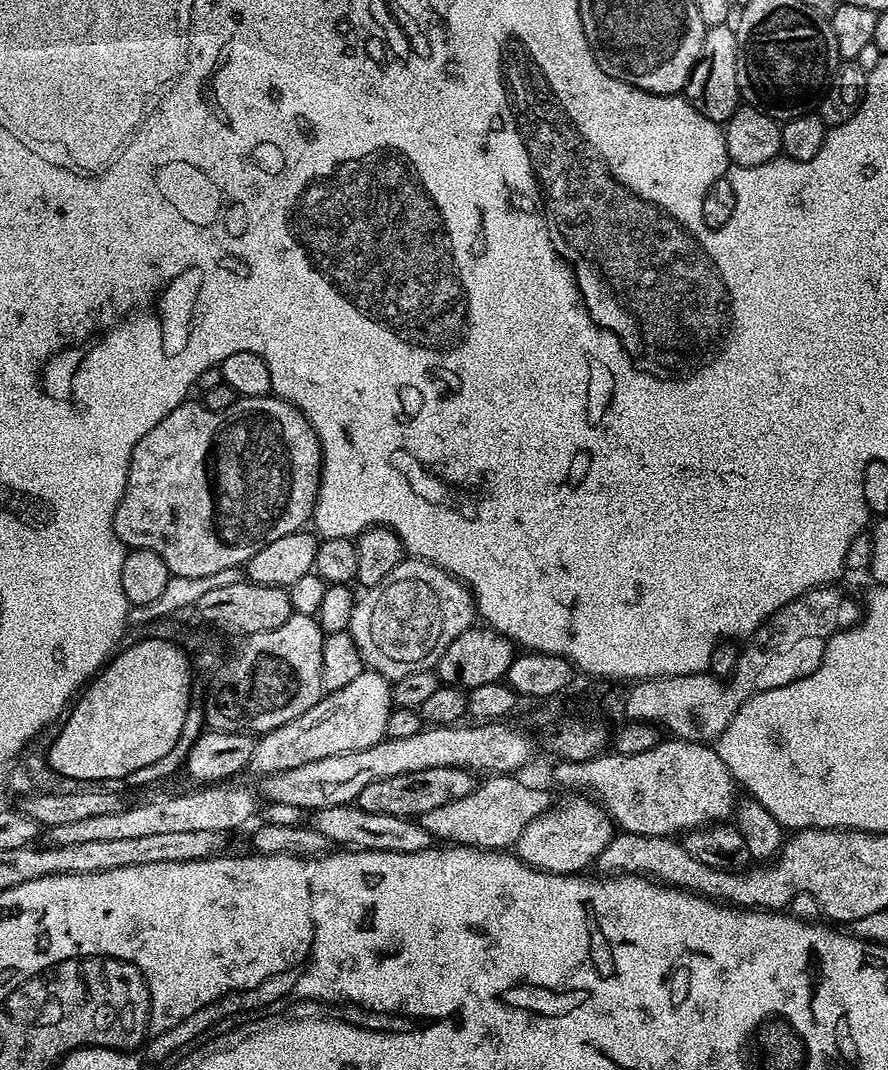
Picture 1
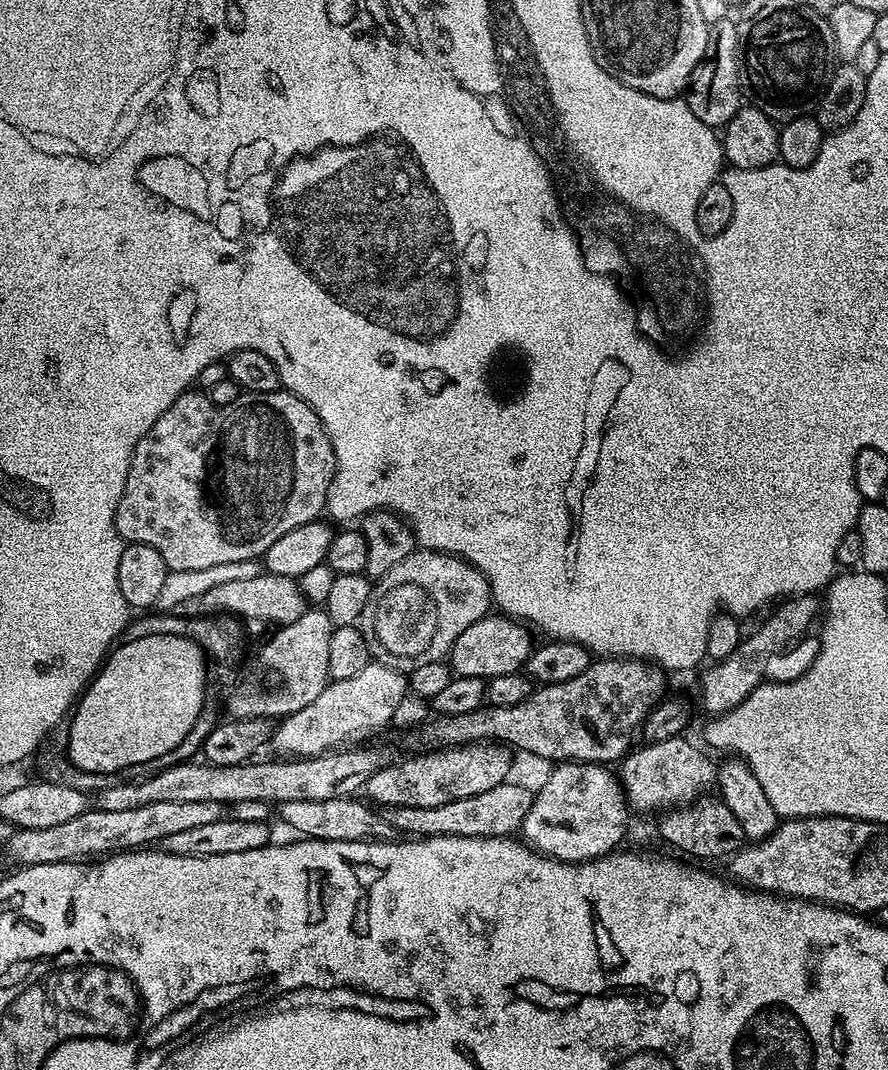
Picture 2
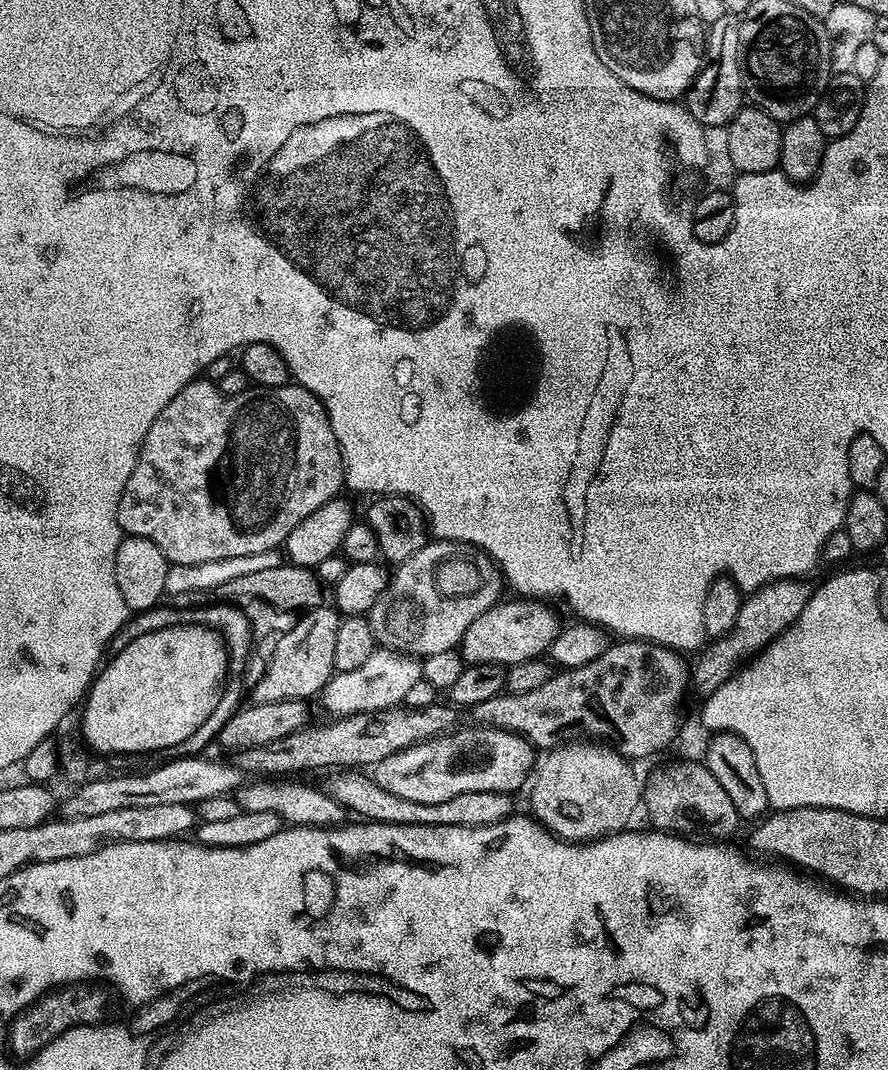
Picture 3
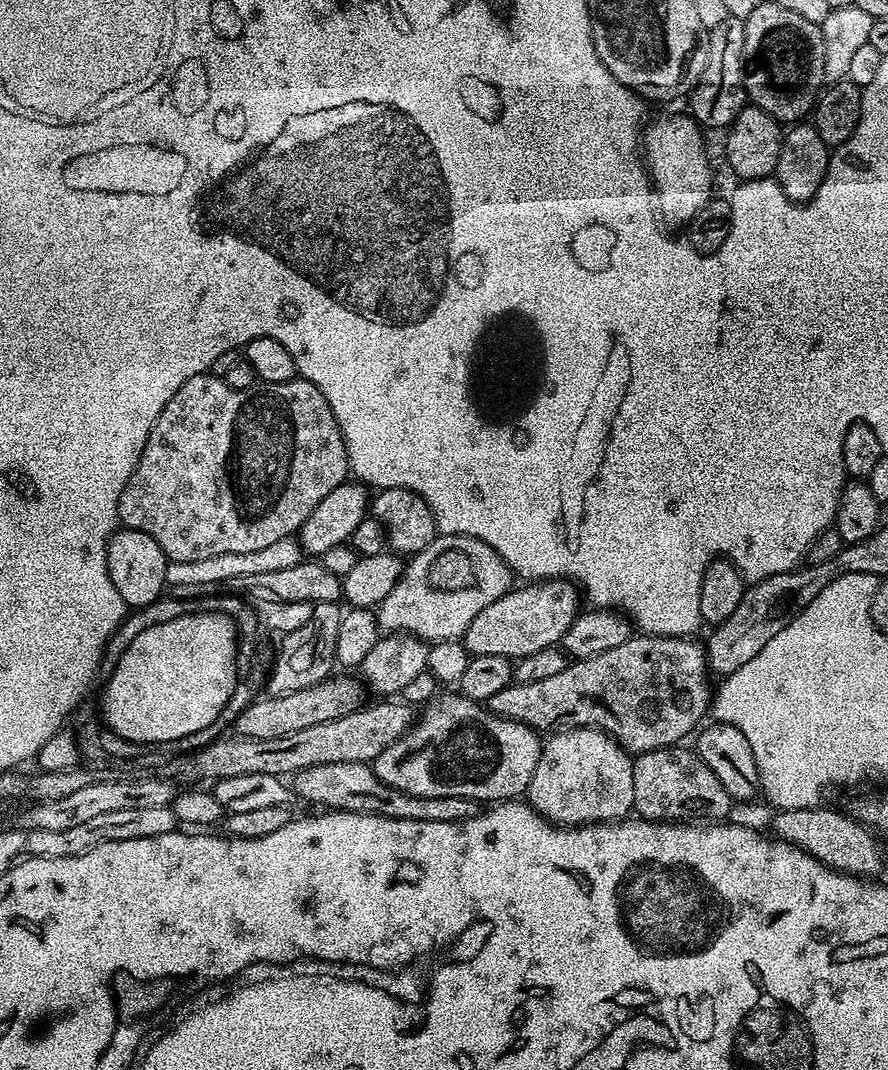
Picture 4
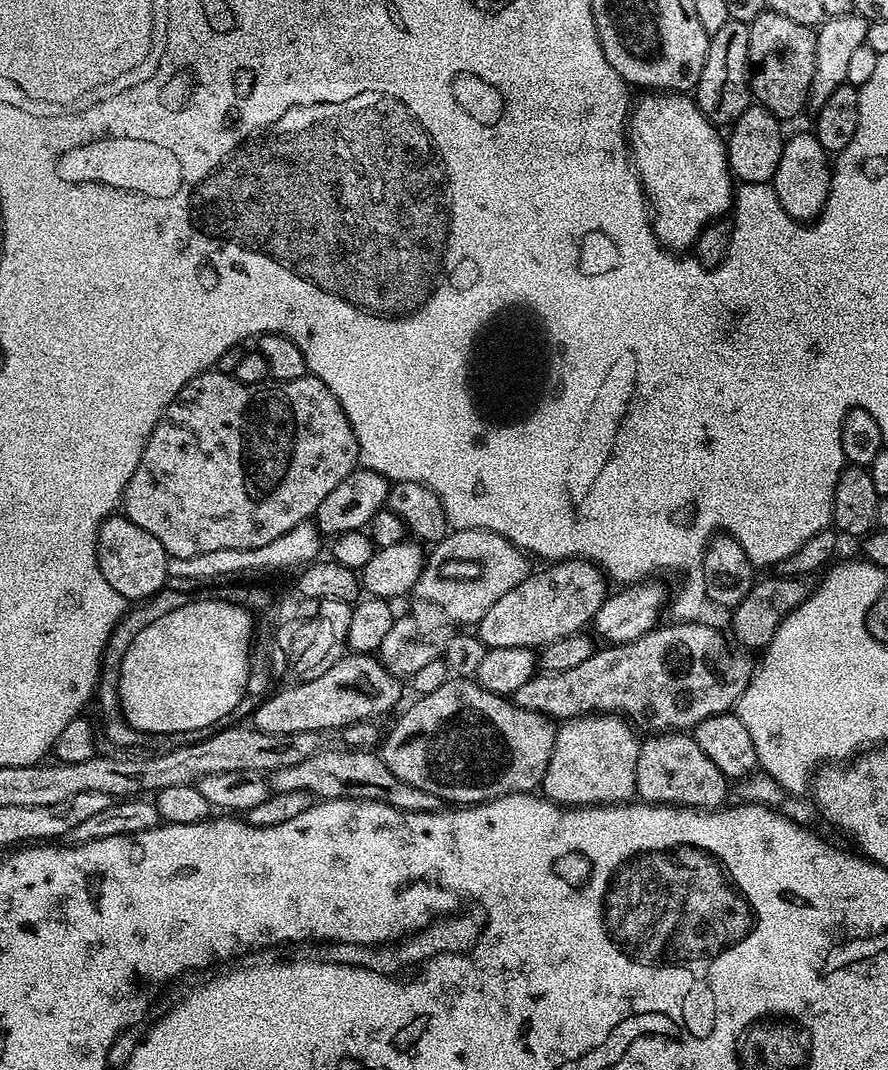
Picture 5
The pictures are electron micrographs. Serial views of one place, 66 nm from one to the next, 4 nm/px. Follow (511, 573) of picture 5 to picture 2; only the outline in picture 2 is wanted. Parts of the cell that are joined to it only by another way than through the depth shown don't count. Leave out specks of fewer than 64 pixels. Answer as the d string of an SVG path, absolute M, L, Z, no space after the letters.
M417 550L375 581L374 595L370 601L371 635L374 640L376 635L377 642L390 655L397 656L400 660L409 660L409 665L444 660L451 653L458 634L474 626L474 622L478 622L483 616L489 615L492 607L492 587L474 565L458 556L449 556L447 552Z

